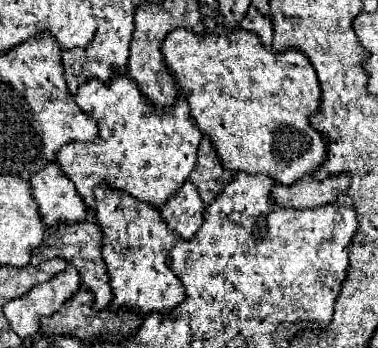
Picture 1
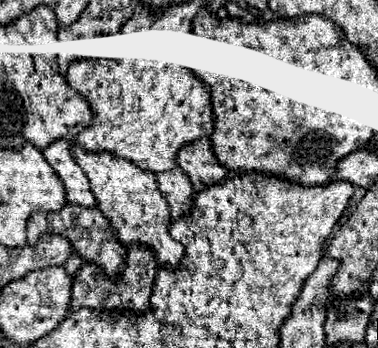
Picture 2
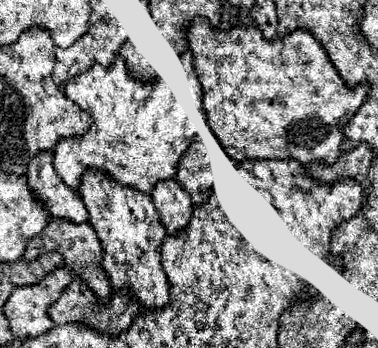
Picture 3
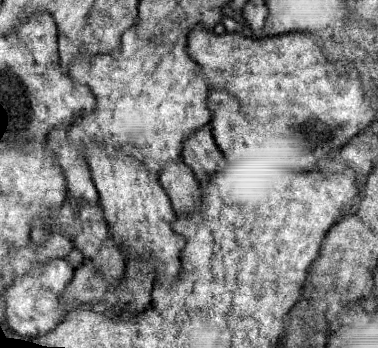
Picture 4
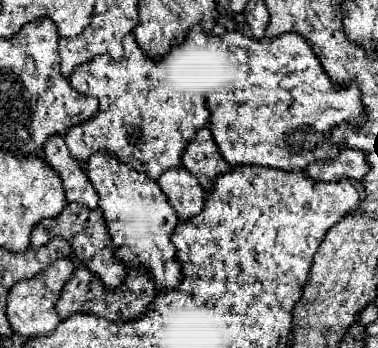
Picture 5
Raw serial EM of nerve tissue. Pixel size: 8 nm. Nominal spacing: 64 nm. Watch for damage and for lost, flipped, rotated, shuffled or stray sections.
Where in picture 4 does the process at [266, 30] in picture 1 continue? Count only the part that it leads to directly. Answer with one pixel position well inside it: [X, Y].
[256, 13]

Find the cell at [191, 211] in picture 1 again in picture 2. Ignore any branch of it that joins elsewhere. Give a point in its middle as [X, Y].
[178, 193]

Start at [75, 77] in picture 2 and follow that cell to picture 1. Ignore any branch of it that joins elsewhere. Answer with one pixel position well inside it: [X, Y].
[150, 155]

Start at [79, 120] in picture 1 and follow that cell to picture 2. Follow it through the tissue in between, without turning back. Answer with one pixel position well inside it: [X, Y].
[12, 87]

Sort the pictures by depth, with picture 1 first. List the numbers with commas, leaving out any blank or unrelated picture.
1, 3, 5, 4, 2

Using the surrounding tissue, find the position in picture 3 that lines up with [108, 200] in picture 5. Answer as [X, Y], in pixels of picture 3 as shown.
[99, 207]

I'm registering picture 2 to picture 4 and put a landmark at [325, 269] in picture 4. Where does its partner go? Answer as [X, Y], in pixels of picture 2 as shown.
[322, 282]

